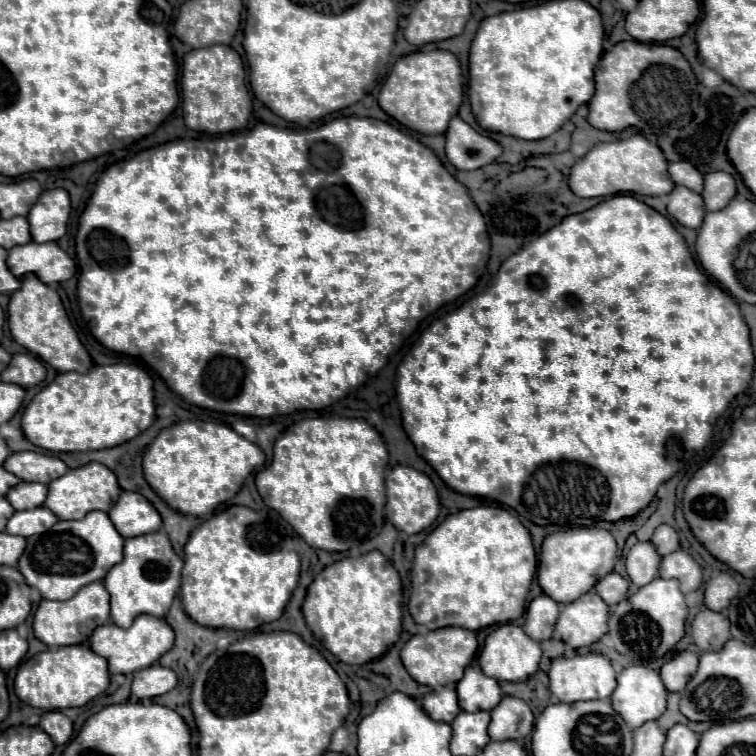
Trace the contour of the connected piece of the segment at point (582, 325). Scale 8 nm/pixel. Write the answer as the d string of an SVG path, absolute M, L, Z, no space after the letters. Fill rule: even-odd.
M616 195L584 213L564 217L556 227L526 243L500 265L490 287L456 308L454 313L434 321L398 367L396 398L406 435L418 455L434 467L448 487L464 495L486 497L508 505L536 525L588 527L592 521L620 521L644 511L656 497L658 487L678 473L682 453L706 447L718 417L736 395L750 387L752 373L754 351L750 329L742 319L738 303L698 271L684 237L664 215L632 195Z

